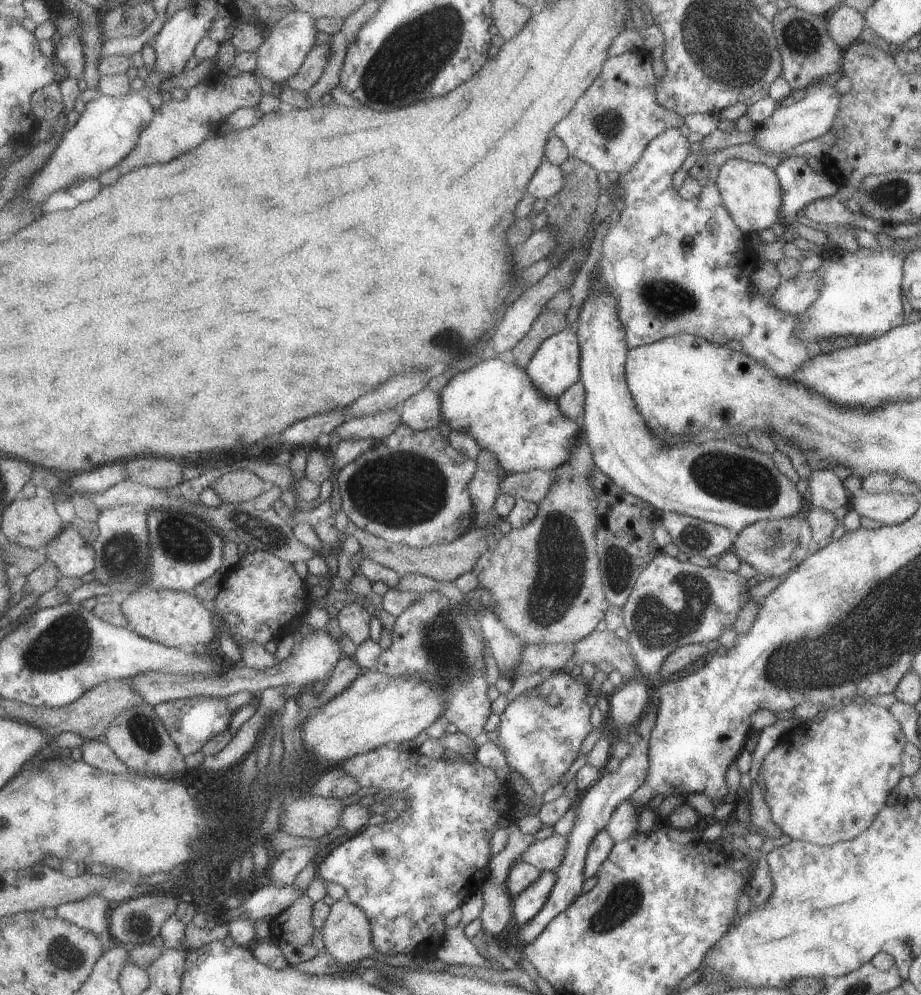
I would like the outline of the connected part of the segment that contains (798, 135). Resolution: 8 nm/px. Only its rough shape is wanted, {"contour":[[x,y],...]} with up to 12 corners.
{"contour":[[814,82],[753,130],[754,144],[786,154],[832,129],[834,86]]}

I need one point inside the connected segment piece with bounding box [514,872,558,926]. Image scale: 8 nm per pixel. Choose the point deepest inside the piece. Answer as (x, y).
(533, 900)

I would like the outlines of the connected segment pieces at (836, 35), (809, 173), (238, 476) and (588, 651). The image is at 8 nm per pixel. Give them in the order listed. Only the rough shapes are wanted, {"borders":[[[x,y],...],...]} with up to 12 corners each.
{"borders":[[[849,6],[827,15],[832,40],[843,50],[859,41],[863,14]],[[798,154],[774,168],[782,188],[781,223],[828,248],[826,231],[801,213],[814,200],[837,196],[840,184]],[[250,469],[227,470],[213,488],[226,503],[262,496],[270,483]],[[612,631],[577,642],[575,660],[610,662],[625,681],[638,678],[632,648]]]}

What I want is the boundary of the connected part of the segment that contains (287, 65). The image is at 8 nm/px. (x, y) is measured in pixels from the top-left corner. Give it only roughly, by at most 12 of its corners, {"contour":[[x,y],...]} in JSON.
{"contour":[[300,10],[268,31],[257,73],[287,86],[319,44]]}

